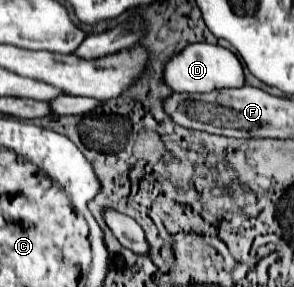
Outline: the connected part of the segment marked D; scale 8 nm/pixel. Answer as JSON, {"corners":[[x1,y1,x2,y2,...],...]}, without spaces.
{"corners":[[191,43,183,51,175,53,163,67,163,83,171,91,185,93,207,93,223,87,243,87,245,77,239,59,225,47,209,43]]}

